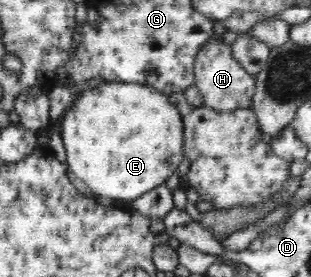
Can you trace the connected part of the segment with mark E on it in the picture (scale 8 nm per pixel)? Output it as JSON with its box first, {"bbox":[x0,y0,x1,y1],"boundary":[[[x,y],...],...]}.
{"bbox":[61,81,184,201],"boundary":[[[115,81],[102,83],[74,95],[71,108],[65,111],[61,122],[61,138],[66,150],[69,170],[83,180],[93,194],[129,201],[165,182],[184,158],[184,124],[181,113],[165,93],[148,85]]]}

